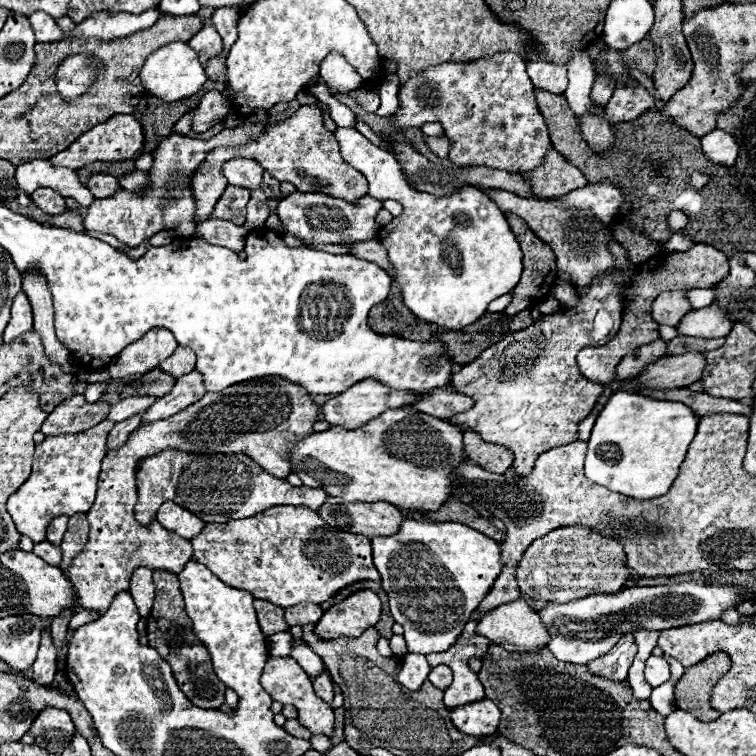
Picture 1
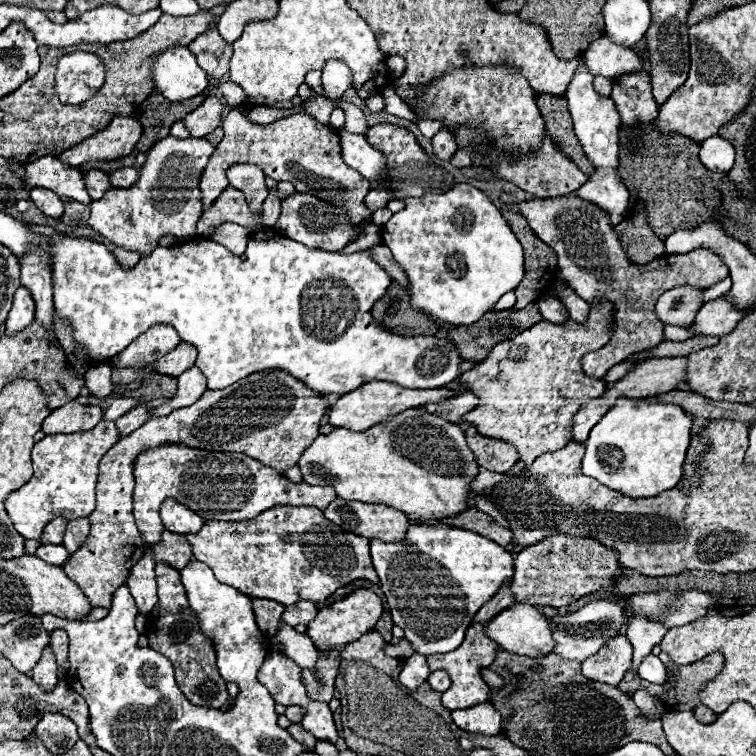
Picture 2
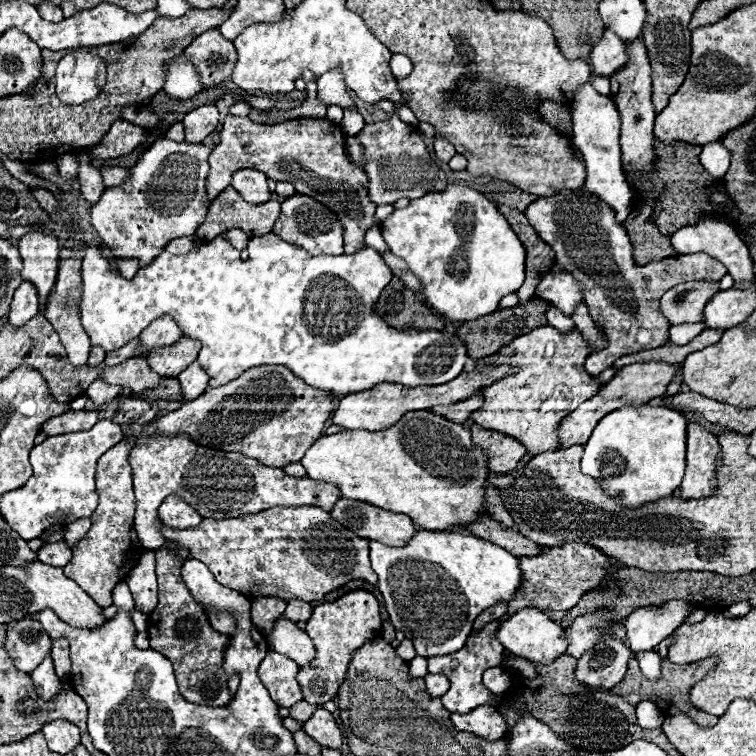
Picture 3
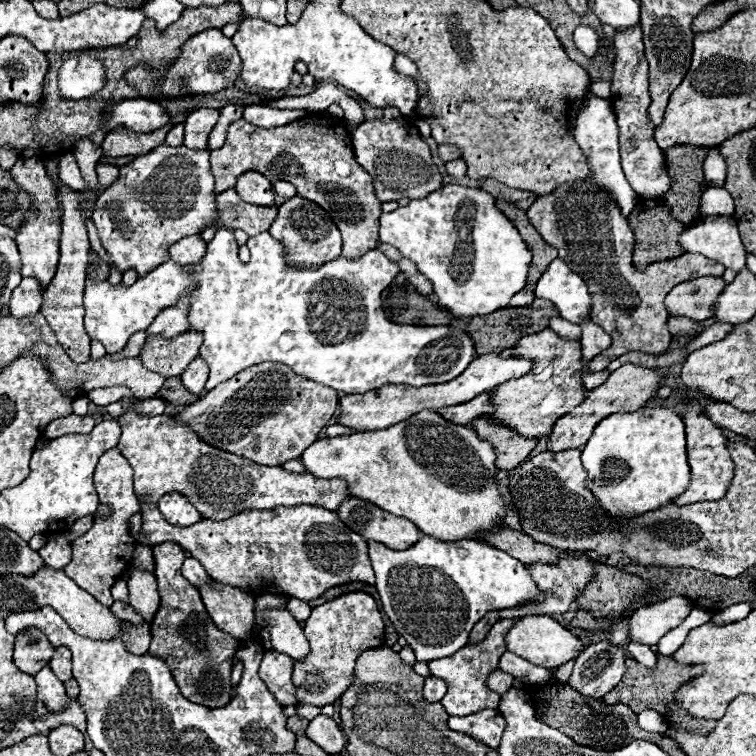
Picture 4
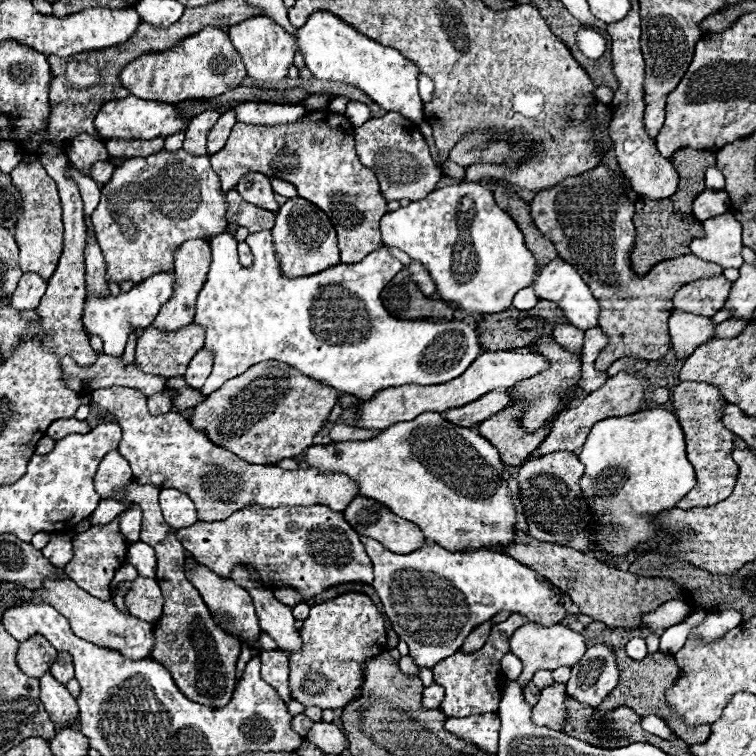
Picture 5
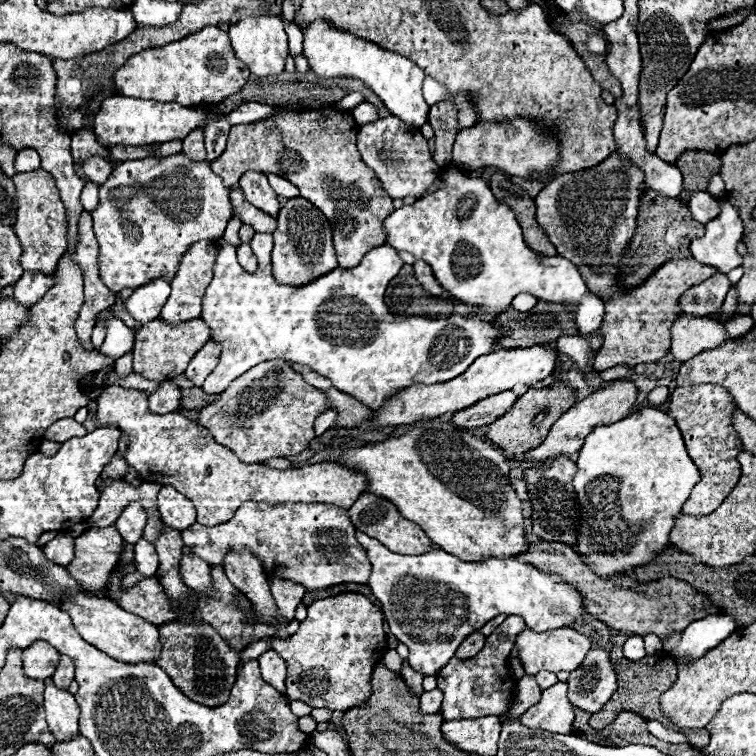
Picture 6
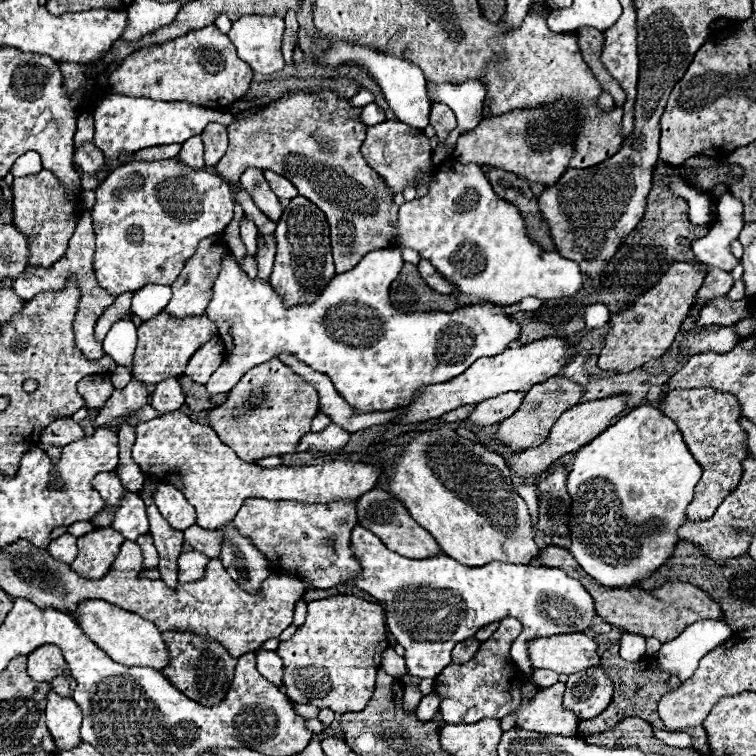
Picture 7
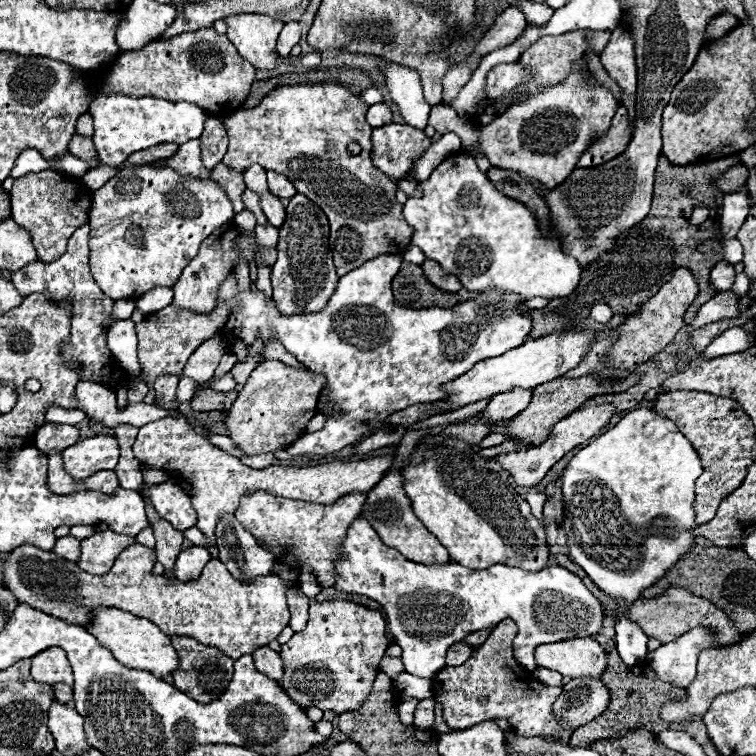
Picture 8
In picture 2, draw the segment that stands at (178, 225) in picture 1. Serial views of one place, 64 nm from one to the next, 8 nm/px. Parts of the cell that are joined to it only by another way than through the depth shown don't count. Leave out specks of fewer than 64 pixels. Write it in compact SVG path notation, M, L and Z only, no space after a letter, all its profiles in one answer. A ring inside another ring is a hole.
M166 136L146 152L146 162L140 166L138 180L132 188L112 188L104 198L92 202L88 226L114 246L128 252L140 252L142 256L154 252L160 238L168 234L192 238L204 212L198 184L212 152L214 144L204 138L180 140Z

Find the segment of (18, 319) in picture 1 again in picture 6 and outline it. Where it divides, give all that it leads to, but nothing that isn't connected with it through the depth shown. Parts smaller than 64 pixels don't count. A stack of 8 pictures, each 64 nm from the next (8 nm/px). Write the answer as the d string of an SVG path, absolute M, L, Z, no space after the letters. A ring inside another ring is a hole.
M36 270L24 272L14 284L14 300L26 308L36 304L48 292L48 288L54 286L54 278L54 274L44 274Z

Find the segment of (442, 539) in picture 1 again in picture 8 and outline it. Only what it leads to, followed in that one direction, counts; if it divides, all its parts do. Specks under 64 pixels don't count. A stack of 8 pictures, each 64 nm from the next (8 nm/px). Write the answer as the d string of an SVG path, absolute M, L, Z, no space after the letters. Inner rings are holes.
M366 518L352 522L342 548L338 548L338 562L334 566L334 588L378 602L396 644L402 648L404 668L420 678L432 678L444 668L446 650L452 644L480 628L494 628L504 618L512 618L518 625L513 653L528 672L538 668L534 658L536 646L596 636L604 622L602 604L584 586L580 576L562 566L548 566L536 574L504 564L490 566L488 570L470 570L456 562L426 566L386 546Z

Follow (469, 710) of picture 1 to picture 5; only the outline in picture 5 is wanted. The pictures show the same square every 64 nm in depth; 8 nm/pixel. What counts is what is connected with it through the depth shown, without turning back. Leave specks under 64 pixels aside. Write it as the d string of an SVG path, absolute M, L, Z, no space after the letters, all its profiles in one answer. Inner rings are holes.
M498 714L448 718L444 728L446 728L446 732L450 732L454 736L460 736L462 740L468 740L476 748L480 748L488 754L496 754L498 730L500 730Z

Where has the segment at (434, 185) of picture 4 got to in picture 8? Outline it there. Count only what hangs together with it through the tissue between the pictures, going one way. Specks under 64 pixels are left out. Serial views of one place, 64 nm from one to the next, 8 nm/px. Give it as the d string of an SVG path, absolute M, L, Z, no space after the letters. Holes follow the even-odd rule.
M386 124L372 132L372 162L388 176L402 180L432 140L420 128Z

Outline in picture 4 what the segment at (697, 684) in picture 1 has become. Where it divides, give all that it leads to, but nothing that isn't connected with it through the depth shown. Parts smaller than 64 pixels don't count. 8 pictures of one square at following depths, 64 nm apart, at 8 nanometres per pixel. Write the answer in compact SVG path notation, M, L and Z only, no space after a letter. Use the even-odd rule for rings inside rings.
M656 654L656 668L644 668L640 662L636 662L634 658L624 658L624 664L626 664L626 672L620 680L620 684L608 692L602 700L604 704L616 704L616 702L622 702L622 704L628 704L636 714L642 712L644 708L652 708L656 712L660 712L660 716L666 718L668 724L680 728L680 730L688 730L688 732L694 732L698 736L706 736L714 726L716 726L716 720L700 720L700 718L692 718L688 716L682 708L678 708L678 704L674 702L674 694L676 690L702 674L704 666L680 666L674 662L672 656L662 656L662 654Z

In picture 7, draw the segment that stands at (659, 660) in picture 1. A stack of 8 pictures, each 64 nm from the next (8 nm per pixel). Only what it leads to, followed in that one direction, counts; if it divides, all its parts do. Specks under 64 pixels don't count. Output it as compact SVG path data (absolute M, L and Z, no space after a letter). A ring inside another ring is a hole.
M622 630L620 636L620 656L628 662L638 662L646 656L646 638L642 634L632 634Z

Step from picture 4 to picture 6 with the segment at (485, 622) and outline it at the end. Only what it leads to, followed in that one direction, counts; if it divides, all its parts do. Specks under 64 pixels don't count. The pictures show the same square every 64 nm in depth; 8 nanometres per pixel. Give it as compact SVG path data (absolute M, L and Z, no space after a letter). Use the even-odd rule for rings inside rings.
M476 632L476 634L470 634L458 648L456 648L456 658L460 658L460 660L468 660L468 656L476 656L476 652L480 652L480 648L484 646L484 636L480 634L480 632Z

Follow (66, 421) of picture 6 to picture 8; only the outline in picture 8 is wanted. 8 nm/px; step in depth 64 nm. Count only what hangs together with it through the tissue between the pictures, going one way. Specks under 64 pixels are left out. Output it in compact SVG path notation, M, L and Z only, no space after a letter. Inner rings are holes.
M44 424L36 434L36 446L44 452L62 452L78 440L78 428L70 424Z

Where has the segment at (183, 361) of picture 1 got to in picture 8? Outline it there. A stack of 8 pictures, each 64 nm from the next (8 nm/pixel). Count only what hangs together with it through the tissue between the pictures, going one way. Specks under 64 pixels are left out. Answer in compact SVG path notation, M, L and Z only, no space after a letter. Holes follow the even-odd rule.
M174 304L148 314L142 322L136 324L138 334L138 358L142 372L150 378L162 376L162 374L180 374L190 354L210 336L218 334L228 320L228 308L216 308L208 314L198 314L192 310L180 310Z

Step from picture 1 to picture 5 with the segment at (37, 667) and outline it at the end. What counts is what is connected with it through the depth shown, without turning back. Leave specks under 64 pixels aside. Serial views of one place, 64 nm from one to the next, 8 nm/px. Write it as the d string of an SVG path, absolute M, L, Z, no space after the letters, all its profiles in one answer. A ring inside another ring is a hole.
M44 674L40 678L40 700L56 730L74 728L74 720L78 716L76 698L66 690L66 686L56 682L52 674Z

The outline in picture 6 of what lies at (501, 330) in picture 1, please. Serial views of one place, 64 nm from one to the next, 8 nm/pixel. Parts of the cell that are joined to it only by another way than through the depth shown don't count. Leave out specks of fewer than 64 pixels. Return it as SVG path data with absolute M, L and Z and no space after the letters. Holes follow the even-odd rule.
M540 300L530 312L518 312L510 310L504 314L496 316L496 322L508 328L508 336L498 342L498 348L528 348L532 344L546 344L552 342L564 334L578 334L578 324L572 316L572 310L566 304L556 304L556 302L544 302Z

